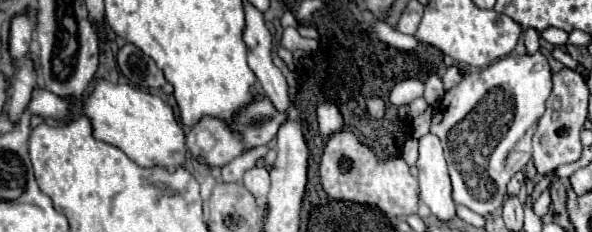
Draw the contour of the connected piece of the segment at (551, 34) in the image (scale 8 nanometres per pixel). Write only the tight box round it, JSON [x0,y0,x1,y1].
[542,27,568,45]

